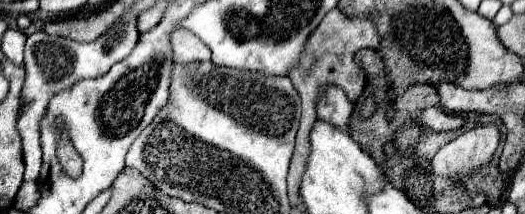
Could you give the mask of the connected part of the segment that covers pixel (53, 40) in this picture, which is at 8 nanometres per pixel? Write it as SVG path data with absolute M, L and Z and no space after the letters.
M112 25L104 35L100 35L92 43L78 43L70 41L66 37L48 35L44 31L34 33L26 41L24 51L24 65L26 65L26 83L22 87L22 113L20 113L20 137L22 137L22 153L25 165L24 181L36 181L40 175L42 165L42 153L40 153L40 133L38 123L46 113L46 105L50 97L56 91L62 91L70 87L72 83L88 77L100 77L104 75L110 65L122 61L126 57L126 51L132 51L138 39L138 29L128 25Z

